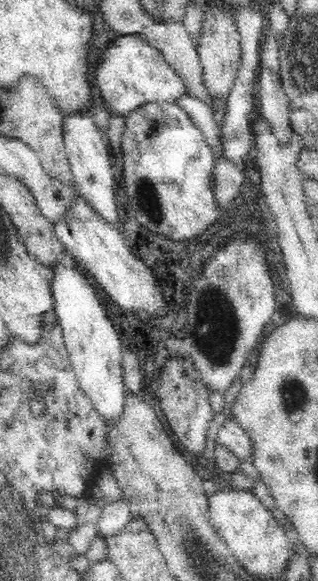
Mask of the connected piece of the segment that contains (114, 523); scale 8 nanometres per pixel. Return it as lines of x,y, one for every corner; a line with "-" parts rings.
123,499
120,501
108,502
104,505
101,516
96,523
97,533
102,538
115,537
122,534
122,531
133,521
134,515
130,511
128,503

